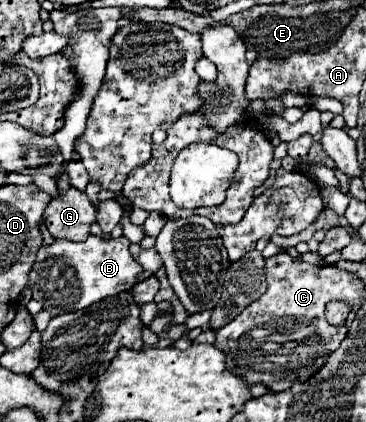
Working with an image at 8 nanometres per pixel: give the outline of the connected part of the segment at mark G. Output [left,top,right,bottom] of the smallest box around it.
[44,188,96,240]

